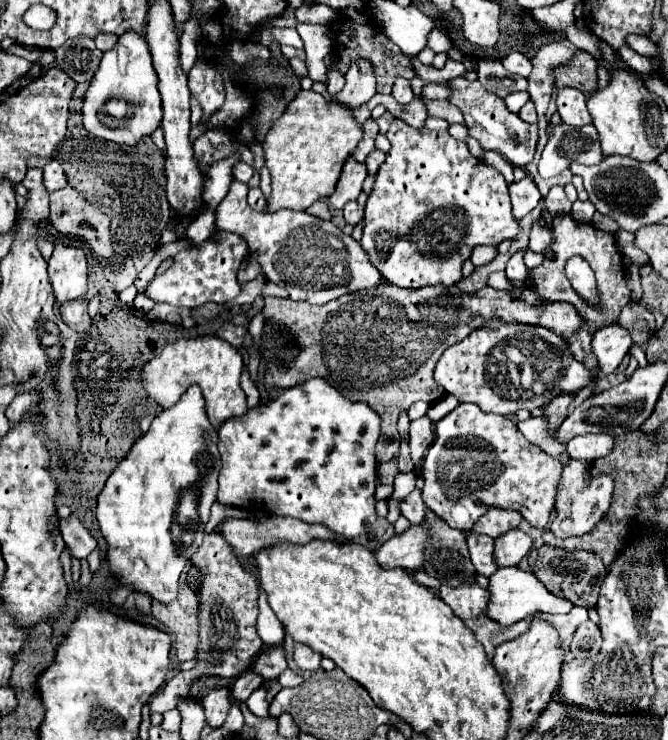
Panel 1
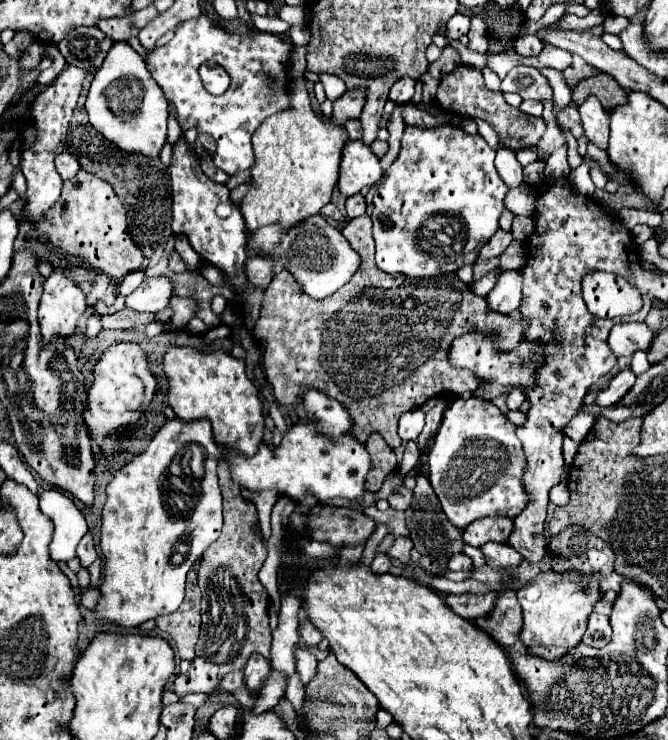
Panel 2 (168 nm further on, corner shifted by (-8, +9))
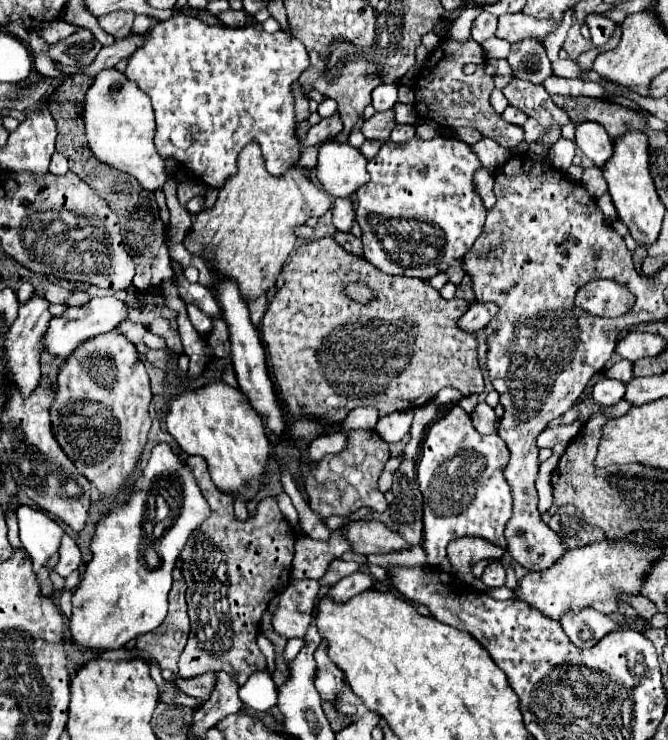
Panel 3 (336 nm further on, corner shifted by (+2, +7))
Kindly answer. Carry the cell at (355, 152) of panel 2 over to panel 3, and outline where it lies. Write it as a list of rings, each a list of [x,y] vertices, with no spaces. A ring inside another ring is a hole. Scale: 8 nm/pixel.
[[[325,142],[319,148],[315,174],[333,198],[347,198],[359,186],[369,182],[369,172],[365,166],[367,160],[357,148],[343,142]]]

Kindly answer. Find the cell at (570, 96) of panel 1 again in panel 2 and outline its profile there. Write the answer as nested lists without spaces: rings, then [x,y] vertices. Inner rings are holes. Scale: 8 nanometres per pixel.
[[[587,96],[583,104],[577,106],[579,114],[581,114],[581,122],[583,122],[583,130],[589,136],[589,140],[599,146],[599,148],[607,148],[607,140],[609,140],[609,124],[607,124],[607,112],[603,110],[603,106],[599,104],[599,100],[595,100],[595,96]]]

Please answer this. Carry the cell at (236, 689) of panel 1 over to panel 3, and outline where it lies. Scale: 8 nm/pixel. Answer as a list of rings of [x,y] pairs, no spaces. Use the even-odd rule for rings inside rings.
[[[205,672],[205,674],[199,674],[195,678],[179,678],[175,676],[175,686],[179,692],[187,694],[187,696],[195,696],[195,698],[201,698],[201,702],[205,702],[209,698],[209,692],[213,690],[213,684],[215,684],[215,676],[211,672]]]

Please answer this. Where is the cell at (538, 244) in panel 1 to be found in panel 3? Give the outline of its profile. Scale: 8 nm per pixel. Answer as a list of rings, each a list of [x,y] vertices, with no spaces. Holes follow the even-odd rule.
[[[479,168],[473,178],[475,178],[475,190],[483,198],[483,206],[485,208],[493,208],[495,194],[493,194],[493,178],[491,178],[491,172],[487,168]]]

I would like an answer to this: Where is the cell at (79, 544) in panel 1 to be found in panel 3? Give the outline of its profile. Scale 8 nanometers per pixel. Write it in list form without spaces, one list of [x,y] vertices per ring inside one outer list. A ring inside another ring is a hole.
[[[65,536],[65,540],[61,540],[61,548],[59,548],[59,562],[53,568],[59,576],[67,578],[73,570],[77,570],[81,562],[81,552],[75,544],[75,540],[71,536]]]

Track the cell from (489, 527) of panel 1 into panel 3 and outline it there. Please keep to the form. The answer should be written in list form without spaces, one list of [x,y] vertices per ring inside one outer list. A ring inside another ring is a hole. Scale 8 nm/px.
[[[461,538],[459,542],[451,542],[447,550],[447,558],[451,562],[453,574],[469,584],[475,580],[471,572],[471,566],[475,562],[501,558],[503,554],[505,550],[497,550],[497,546],[489,546],[487,542],[481,542],[481,538]]]

